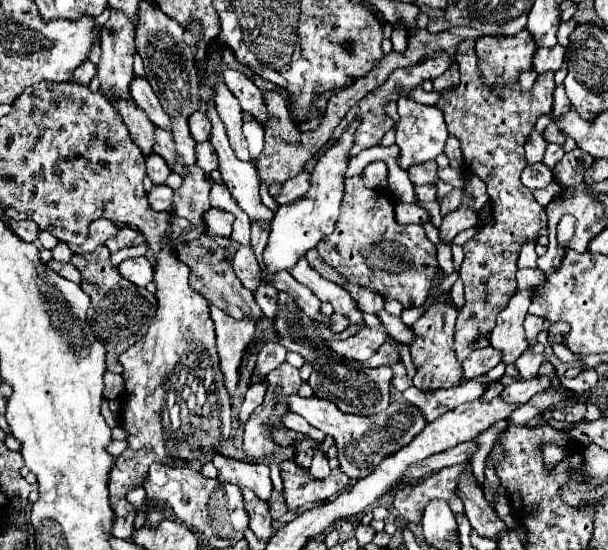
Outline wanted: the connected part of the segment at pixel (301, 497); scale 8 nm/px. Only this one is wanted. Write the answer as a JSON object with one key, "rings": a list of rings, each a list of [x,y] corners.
{"rings":[[[284,461],[280,471],[284,479],[284,499],[289,510],[295,510],[308,501],[314,503],[332,499],[350,483],[342,469],[334,469],[326,479],[314,479],[312,473],[302,471],[294,461]]]}

